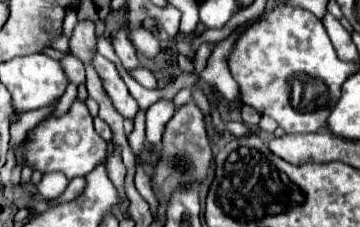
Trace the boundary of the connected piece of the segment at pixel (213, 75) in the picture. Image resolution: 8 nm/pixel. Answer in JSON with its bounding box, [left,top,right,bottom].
[200,32,240,102]

